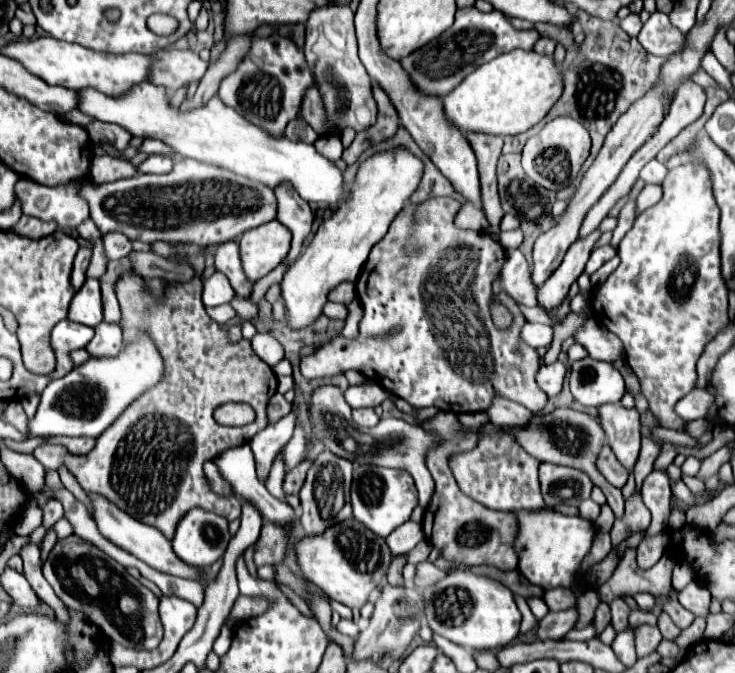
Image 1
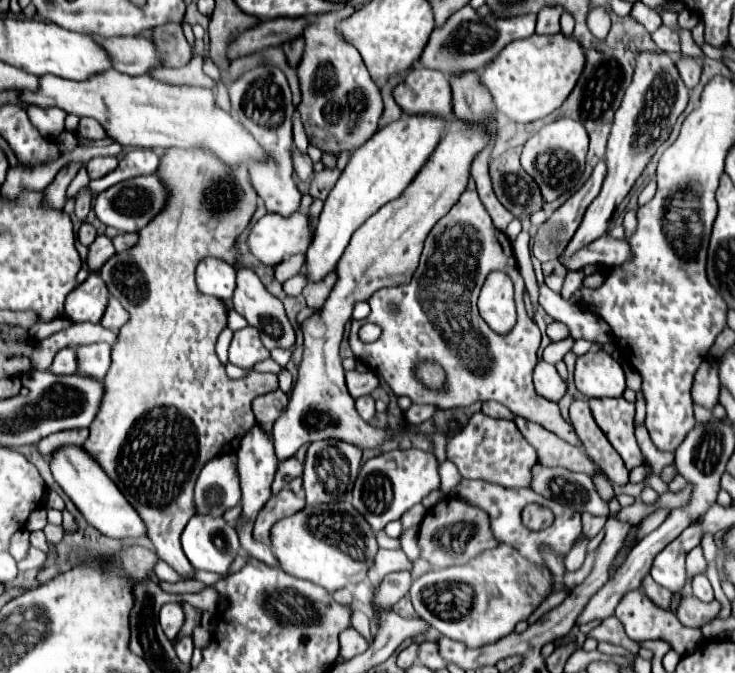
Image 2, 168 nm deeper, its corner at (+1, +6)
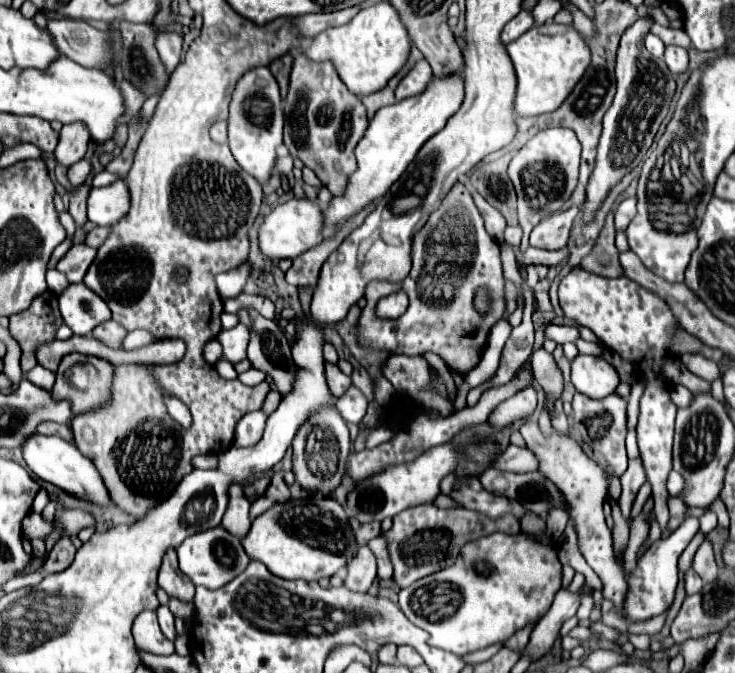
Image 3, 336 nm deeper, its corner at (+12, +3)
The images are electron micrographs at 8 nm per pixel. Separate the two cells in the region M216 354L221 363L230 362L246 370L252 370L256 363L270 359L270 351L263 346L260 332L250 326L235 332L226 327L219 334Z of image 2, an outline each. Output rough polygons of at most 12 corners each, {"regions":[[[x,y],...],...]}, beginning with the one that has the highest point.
{"regions":[[[255,327],[234,332],[228,362],[252,370],[270,359]],[[224,329],[216,343],[216,354],[223,364],[228,363],[228,349],[234,331]]]}

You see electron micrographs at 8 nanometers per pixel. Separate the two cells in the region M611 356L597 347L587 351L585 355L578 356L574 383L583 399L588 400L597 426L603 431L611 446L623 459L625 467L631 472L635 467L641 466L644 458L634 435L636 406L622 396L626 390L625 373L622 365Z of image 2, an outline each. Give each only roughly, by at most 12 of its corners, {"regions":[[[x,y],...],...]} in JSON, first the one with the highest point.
{"regions":[[[601,348],[578,356],[583,399],[622,397],[622,365]],[[624,397],[587,399],[625,467],[644,456],[634,435],[636,406]]]}

